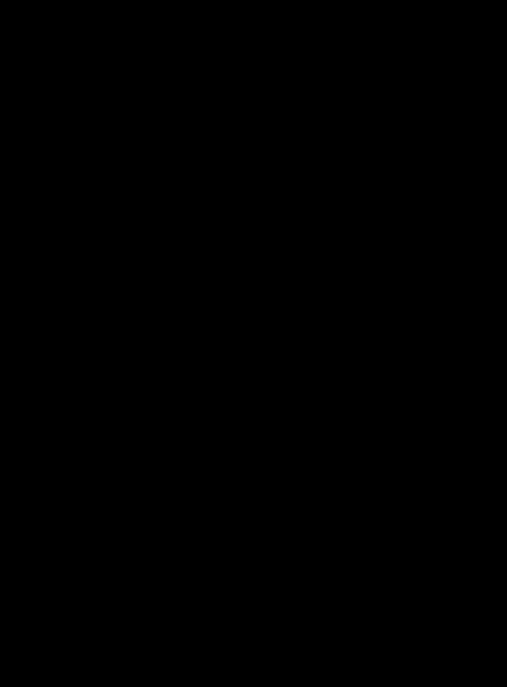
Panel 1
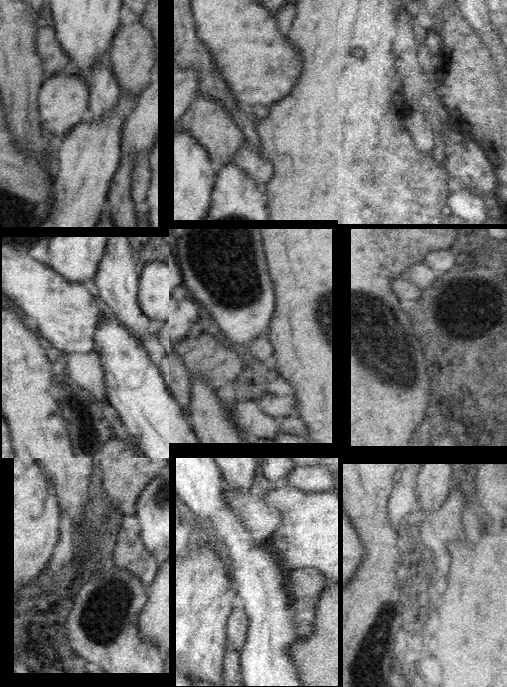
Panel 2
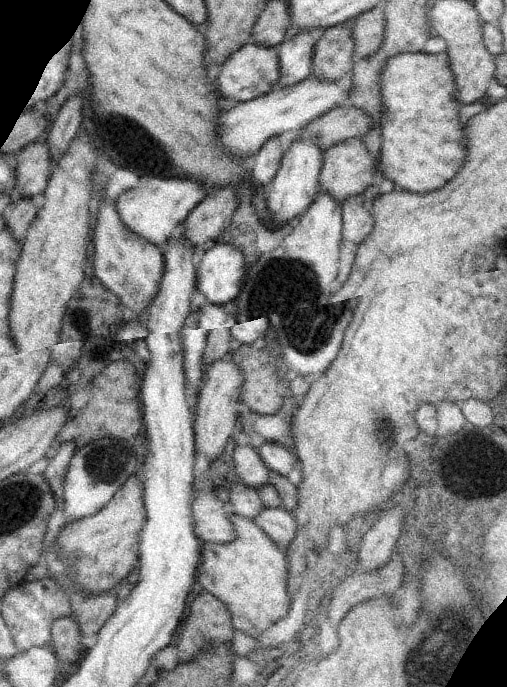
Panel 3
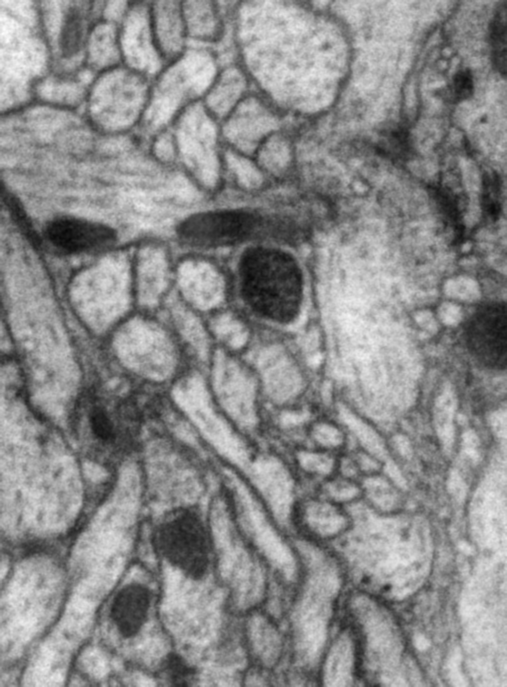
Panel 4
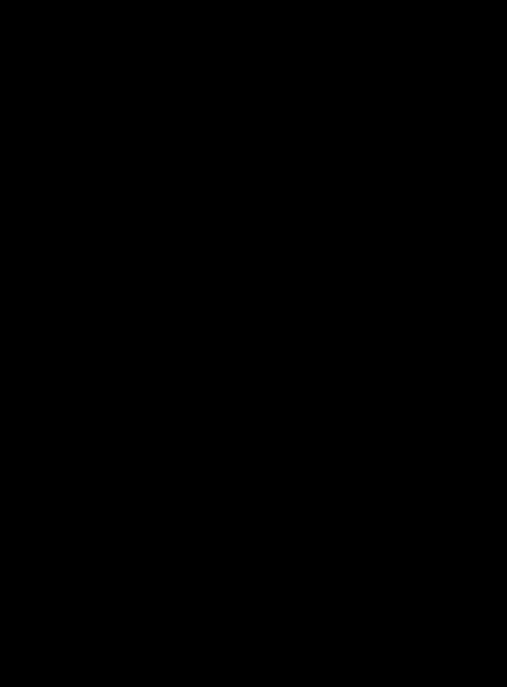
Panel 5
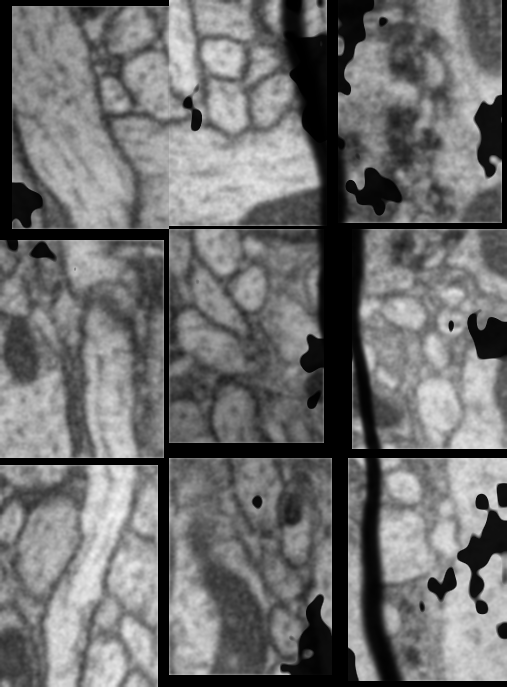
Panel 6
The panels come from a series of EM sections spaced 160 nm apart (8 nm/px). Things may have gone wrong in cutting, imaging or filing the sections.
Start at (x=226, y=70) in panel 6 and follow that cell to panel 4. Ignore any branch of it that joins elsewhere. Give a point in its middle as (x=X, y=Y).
(x=192, y=75)

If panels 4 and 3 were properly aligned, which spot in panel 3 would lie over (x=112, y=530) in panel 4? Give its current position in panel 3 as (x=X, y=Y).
(x=47, y=417)

